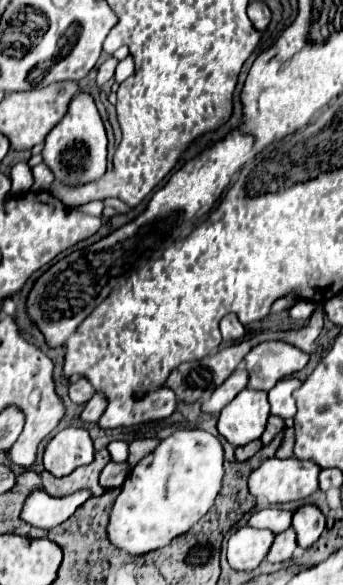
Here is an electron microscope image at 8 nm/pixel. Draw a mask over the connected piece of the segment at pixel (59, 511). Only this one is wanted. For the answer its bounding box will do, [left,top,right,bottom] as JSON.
[21,488,89,528]

